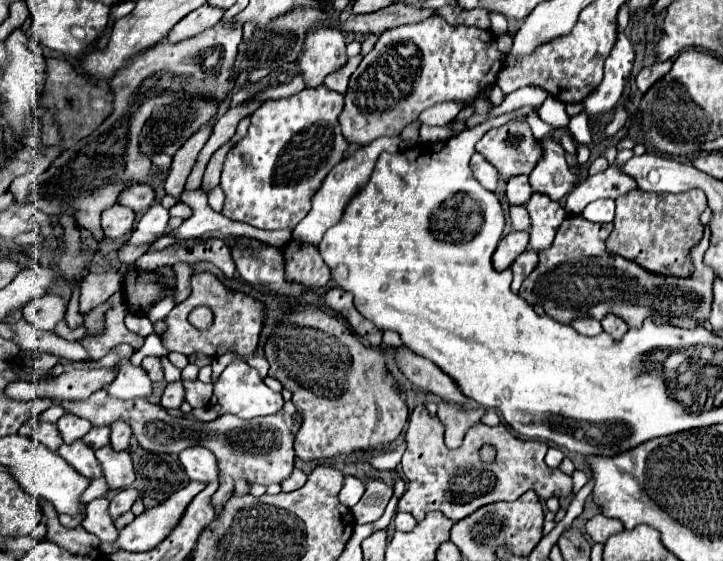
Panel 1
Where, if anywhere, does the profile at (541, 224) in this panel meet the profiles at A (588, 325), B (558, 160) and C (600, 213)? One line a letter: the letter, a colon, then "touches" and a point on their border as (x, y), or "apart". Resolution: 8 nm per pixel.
A: apart
B: touches (547, 196)
C: apart

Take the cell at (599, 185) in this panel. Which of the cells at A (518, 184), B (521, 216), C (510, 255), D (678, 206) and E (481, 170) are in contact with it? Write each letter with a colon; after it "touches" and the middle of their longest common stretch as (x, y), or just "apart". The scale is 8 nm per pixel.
A: apart
B: apart
C: apart
D: touches (626, 193)
E: apart

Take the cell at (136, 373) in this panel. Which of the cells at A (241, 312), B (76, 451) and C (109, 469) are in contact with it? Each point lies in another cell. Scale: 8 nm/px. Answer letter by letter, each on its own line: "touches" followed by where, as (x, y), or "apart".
A: apart
B: apart
C: apart

